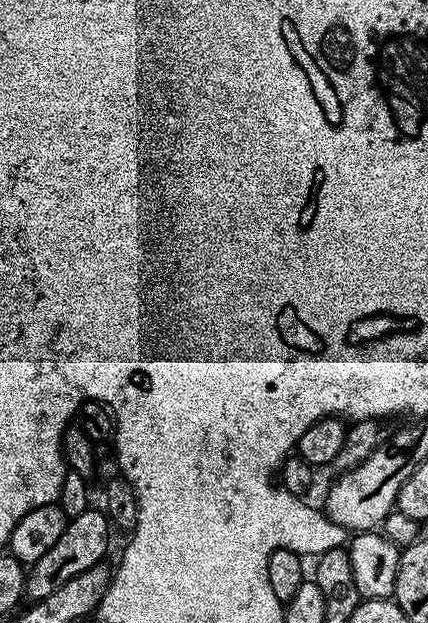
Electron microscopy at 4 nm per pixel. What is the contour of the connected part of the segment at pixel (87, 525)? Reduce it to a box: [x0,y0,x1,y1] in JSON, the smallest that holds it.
[26,507,110,602]

